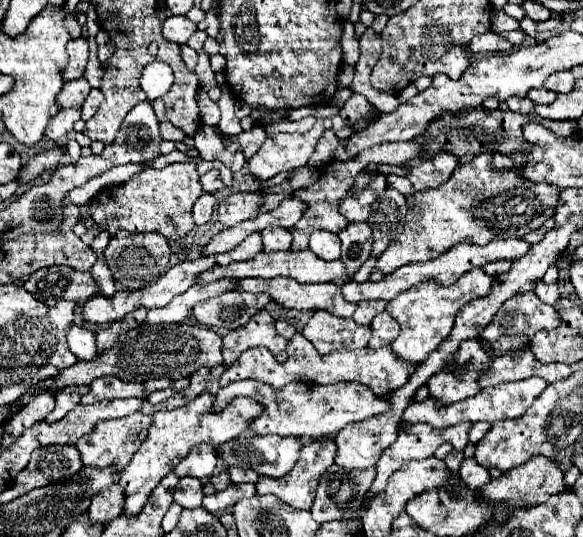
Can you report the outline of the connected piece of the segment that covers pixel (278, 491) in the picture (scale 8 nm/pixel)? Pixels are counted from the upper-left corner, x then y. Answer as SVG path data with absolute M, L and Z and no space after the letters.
M327 438L327 440L313 440L309 444L303 446L301 450L301 456L299 456L299 462L293 466L293 470L279 478L279 480L273 480L273 478L265 478L261 476L259 482L257 482L257 494L259 496L265 496L265 494L273 494L277 496L279 500L283 500L285 504L293 506L293 508L299 508L299 510L309 510L313 500L315 500L315 488L319 486L319 476L323 476L323 472L327 468L333 466L335 462L335 440L333 438Z

